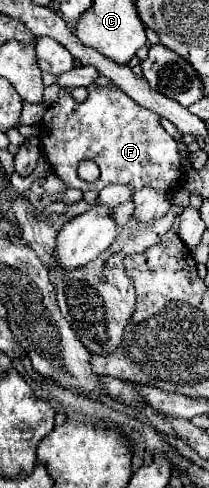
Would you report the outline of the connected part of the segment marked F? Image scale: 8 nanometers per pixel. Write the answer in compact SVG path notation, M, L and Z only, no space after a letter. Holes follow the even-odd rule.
M112 85L90 89L88 99L82 103L74 101L68 89L62 89L58 101L44 113L40 141L44 155L54 173L62 179L64 189L98 193L106 185L118 183L130 185L134 191L152 187L158 193L168 193L184 177L180 143L164 131L160 115L134 103L124 91ZM84 159L92 159L100 167L100 179L96 183L78 179L76 167Z

